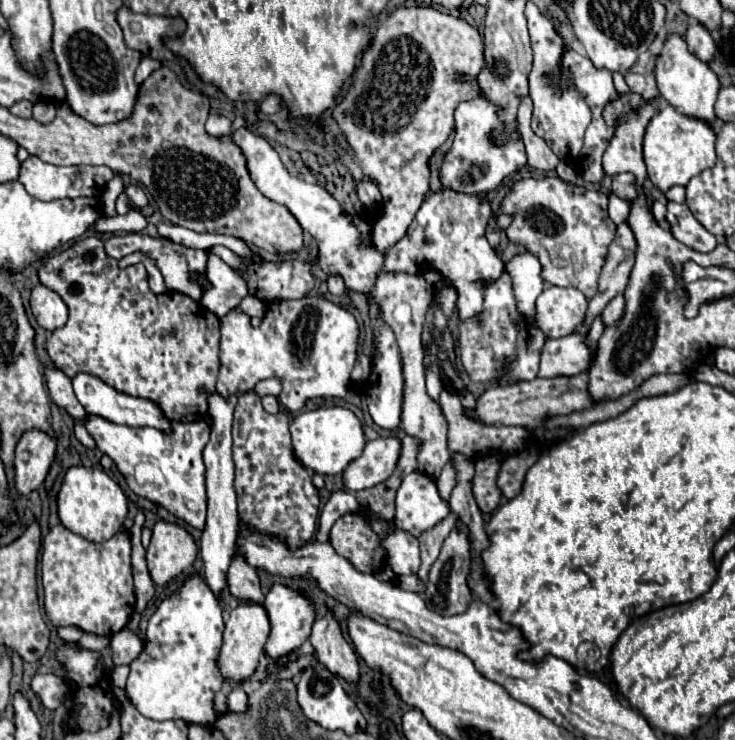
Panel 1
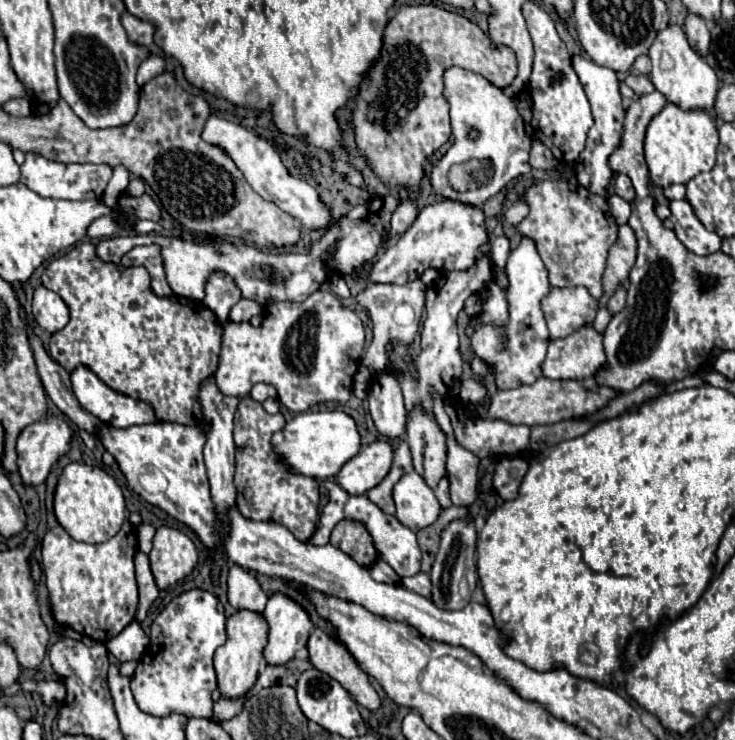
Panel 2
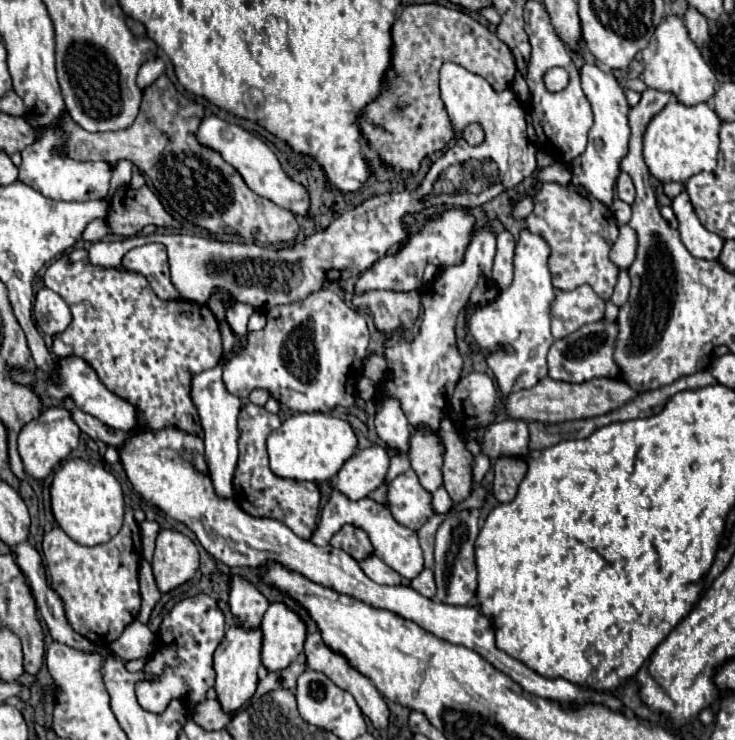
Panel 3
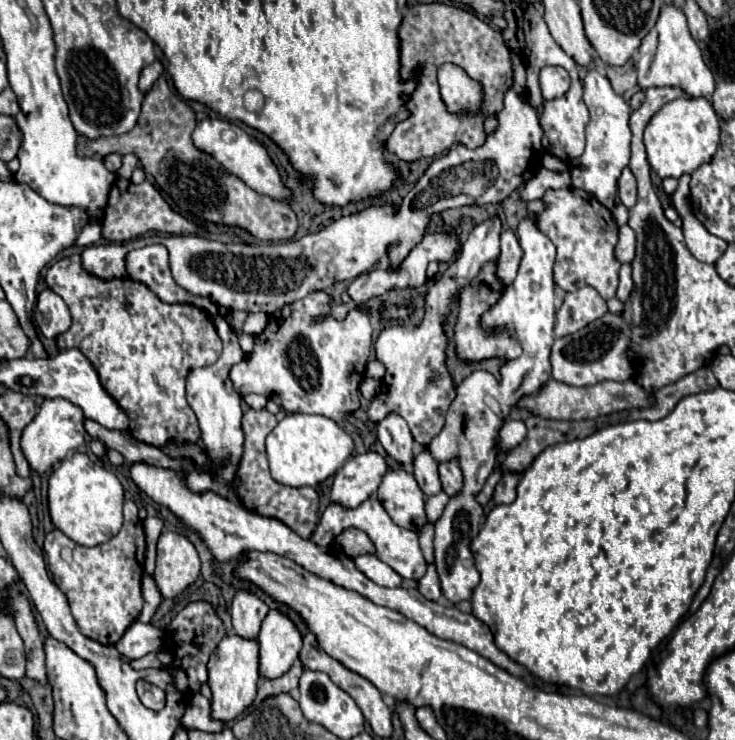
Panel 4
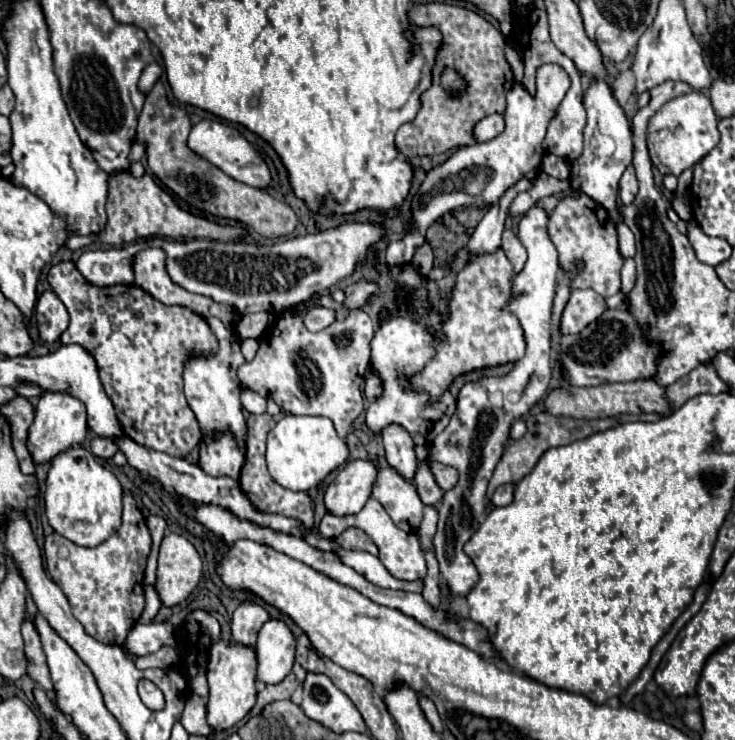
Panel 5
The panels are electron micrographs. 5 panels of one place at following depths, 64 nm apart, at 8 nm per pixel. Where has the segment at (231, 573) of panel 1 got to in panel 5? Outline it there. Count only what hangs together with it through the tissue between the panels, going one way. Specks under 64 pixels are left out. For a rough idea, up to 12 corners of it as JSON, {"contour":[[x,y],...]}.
{"contour":[[240,604],[232,616],[232,640],[254,646],[270,616],[262,606]]}

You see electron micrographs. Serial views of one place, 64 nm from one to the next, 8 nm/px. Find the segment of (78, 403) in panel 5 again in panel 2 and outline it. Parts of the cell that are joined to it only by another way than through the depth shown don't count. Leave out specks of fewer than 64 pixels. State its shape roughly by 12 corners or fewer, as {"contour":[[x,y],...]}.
{"contour":[[50,414],[18,436],[24,484],[46,480],[74,430]]}

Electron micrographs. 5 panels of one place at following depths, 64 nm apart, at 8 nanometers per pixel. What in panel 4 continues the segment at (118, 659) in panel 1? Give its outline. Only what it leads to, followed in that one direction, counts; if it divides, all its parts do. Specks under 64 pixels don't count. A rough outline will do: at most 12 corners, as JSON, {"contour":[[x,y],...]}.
{"contour":[[140,620],[116,648],[128,660],[160,650],[164,630]]}

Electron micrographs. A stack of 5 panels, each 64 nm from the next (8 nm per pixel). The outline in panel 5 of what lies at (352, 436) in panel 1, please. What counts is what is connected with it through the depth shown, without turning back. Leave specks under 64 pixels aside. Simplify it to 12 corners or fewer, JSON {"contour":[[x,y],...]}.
{"contour":[[284,416],[268,432],[270,476],[316,488],[348,458],[322,416]]}

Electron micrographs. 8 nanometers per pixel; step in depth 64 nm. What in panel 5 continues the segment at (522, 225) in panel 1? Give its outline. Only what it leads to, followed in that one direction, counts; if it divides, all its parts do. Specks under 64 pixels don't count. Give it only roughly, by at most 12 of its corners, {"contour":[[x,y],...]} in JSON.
{"contour":[[588,196],[560,200],[548,232],[572,288],[620,292],[616,226]]}

